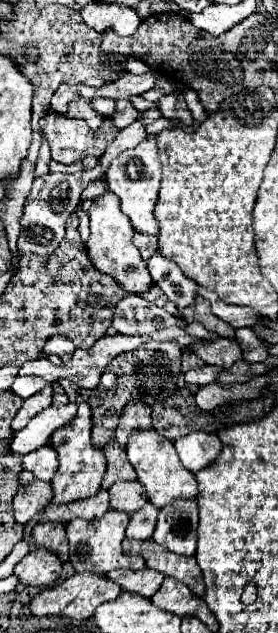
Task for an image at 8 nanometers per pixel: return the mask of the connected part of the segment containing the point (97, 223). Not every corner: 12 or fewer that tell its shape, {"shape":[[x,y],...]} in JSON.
{"shape":[[115,193],[89,209],[91,263],[129,293],[147,293],[149,269]]}

